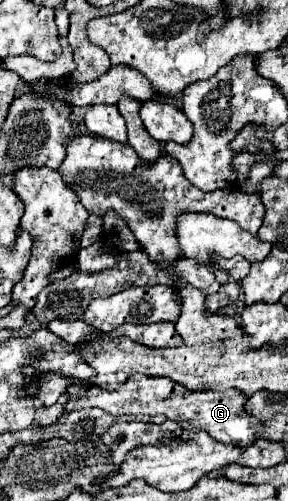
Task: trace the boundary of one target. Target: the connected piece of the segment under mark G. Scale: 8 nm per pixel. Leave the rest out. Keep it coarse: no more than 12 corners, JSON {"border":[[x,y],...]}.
{"border":[[133,374],[117,390],[85,384],[65,410],[163,414],[223,444],[253,444],[245,394],[189,392]]}

